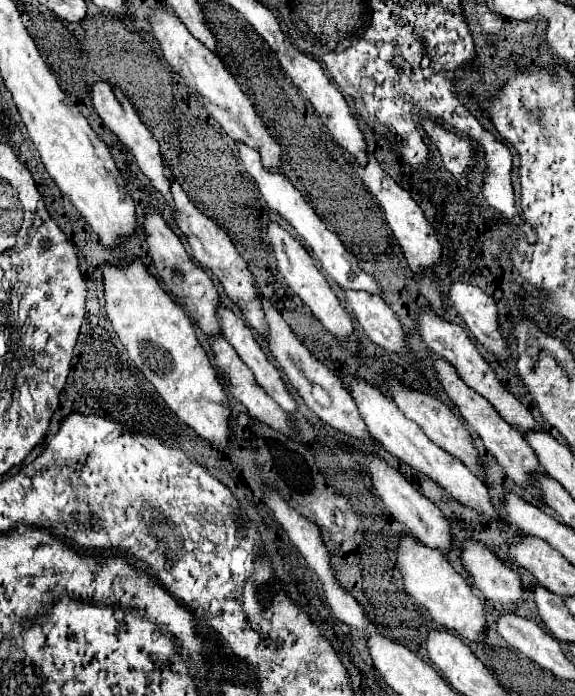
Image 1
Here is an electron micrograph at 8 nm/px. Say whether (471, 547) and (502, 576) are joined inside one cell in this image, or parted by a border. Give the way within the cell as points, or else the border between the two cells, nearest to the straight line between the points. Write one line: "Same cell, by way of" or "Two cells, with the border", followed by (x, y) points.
Same cell, by way of (482, 568)

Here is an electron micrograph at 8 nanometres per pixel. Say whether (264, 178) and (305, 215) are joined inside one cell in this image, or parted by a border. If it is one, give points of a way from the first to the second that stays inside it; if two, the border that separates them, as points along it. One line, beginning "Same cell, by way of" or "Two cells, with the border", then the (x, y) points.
Same cell, by way of (300, 212)

